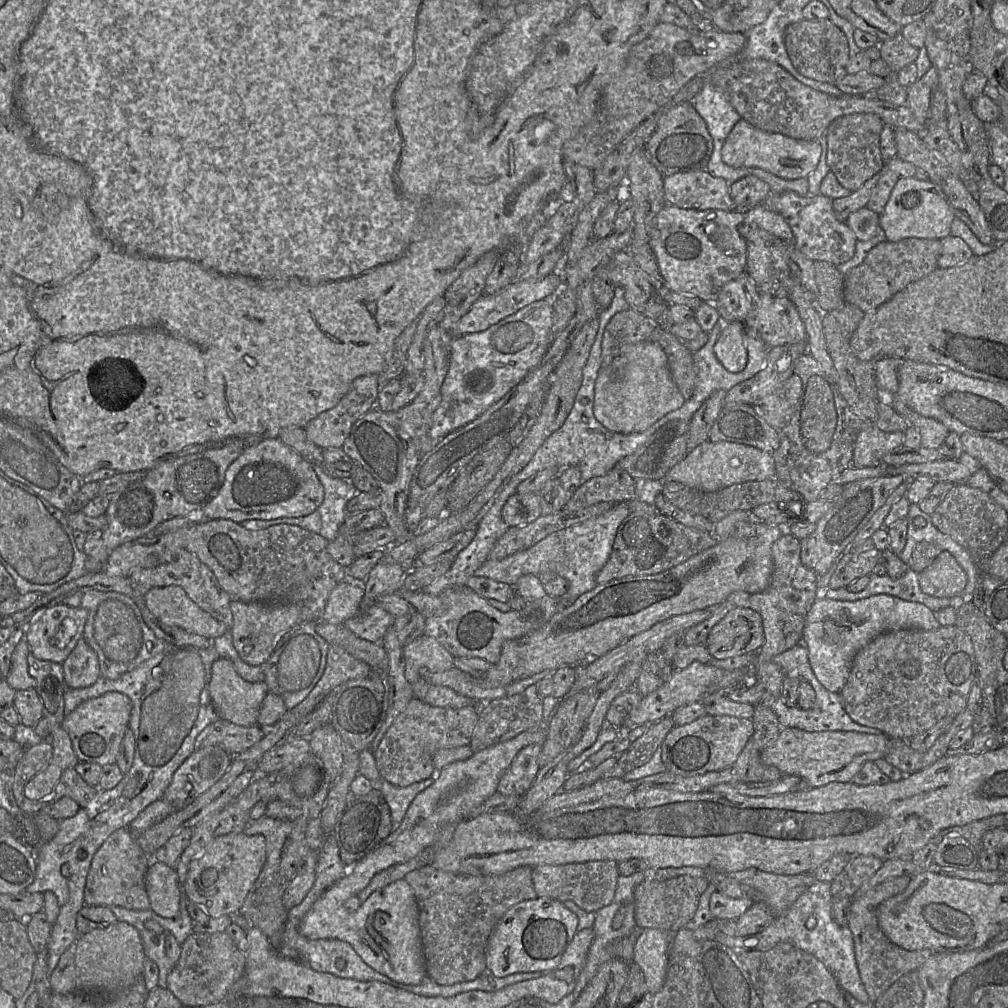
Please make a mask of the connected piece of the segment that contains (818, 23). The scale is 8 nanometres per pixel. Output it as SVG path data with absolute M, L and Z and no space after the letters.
M829 18L789 24L783 41L793 66L801 75L835 85L847 74L846 66L850 59L848 39Z

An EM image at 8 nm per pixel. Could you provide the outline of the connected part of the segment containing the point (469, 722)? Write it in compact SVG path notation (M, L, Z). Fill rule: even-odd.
M416 697L388 729L373 753L381 778L407 787L436 775L434 754L445 748L469 746L479 719L477 704L463 708L434 707Z

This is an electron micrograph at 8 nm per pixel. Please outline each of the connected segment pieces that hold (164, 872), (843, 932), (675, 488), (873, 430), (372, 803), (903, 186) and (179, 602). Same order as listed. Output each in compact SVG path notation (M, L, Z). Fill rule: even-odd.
M152 860L145 876L151 909L163 918L175 918L180 910L183 888L177 871L165 863Z
M816 881L781 916L753 935L730 937L718 936L717 942L735 951L766 951L781 944L790 944L822 962L835 976L845 994L852 995L861 1003L869 1003L869 996L861 981L853 935L848 926L838 925L832 917L831 883Z
M767 479L763 481L750 481L728 486L716 492L702 492L679 482L666 481L663 483L662 495L677 508L705 517L716 524L733 511L751 511L753 508L774 500L777 480Z
M867 425L858 434L853 449L853 467L870 467L882 463L882 458L900 451L904 433L883 432L874 425Z
M378 789L362 796L350 796L334 827L334 836L342 862L351 868L356 862L378 847L393 832L391 811Z
M916 177L901 179L893 188L890 198L880 214L880 227L885 232L886 241L897 242L907 238L943 239L951 235L951 226L956 218L941 188L930 180L920 180Z
M180 586L150 589L144 596L150 612L163 624L214 640L230 629L201 609Z

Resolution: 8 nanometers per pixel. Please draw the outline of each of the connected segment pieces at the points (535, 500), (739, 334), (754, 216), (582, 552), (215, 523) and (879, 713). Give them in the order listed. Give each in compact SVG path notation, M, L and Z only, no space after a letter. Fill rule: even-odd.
M538 493L512 494L502 507L502 519L509 527L526 526L541 517Z
M741 321L724 323L724 329L714 345L717 359L731 373L741 372L747 364L745 333L746 326Z
M665 203L656 215L650 246L668 288L714 304L722 287L745 273L747 243L739 232L744 222L756 223L785 243L794 241L793 232L785 218L764 205L747 212L738 212L684 209Z
M620 502L598 517L548 535L527 550L517 552L502 560L488 559L475 571L474 575L515 586L517 580L526 574L538 576L541 573L556 573L569 583L568 591L558 598L560 607L564 609L572 605L580 595L597 585L596 575L609 559L617 529L629 514L630 503Z
M229 519L203 520L188 525L186 550L194 553L200 561L208 566L215 574L222 588L230 595L231 600L242 602L264 602L269 604L291 604L298 608L300 618L303 623L311 621L320 621L324 613L328 598L333 589L345 579L347 579L347 568L338 564L328 553L327 547L330 543L320 533L313 533L299 526L290 524L277 524L265 529L249 530L241 523L236 523Z
M940 626L934 630L900 629L883 632L855 656L848 680L840 691L842 705L852 720L881 730L889 738L909 740L930 729L940 719L955 717L967 706L977 662L968 634L957 627Z

